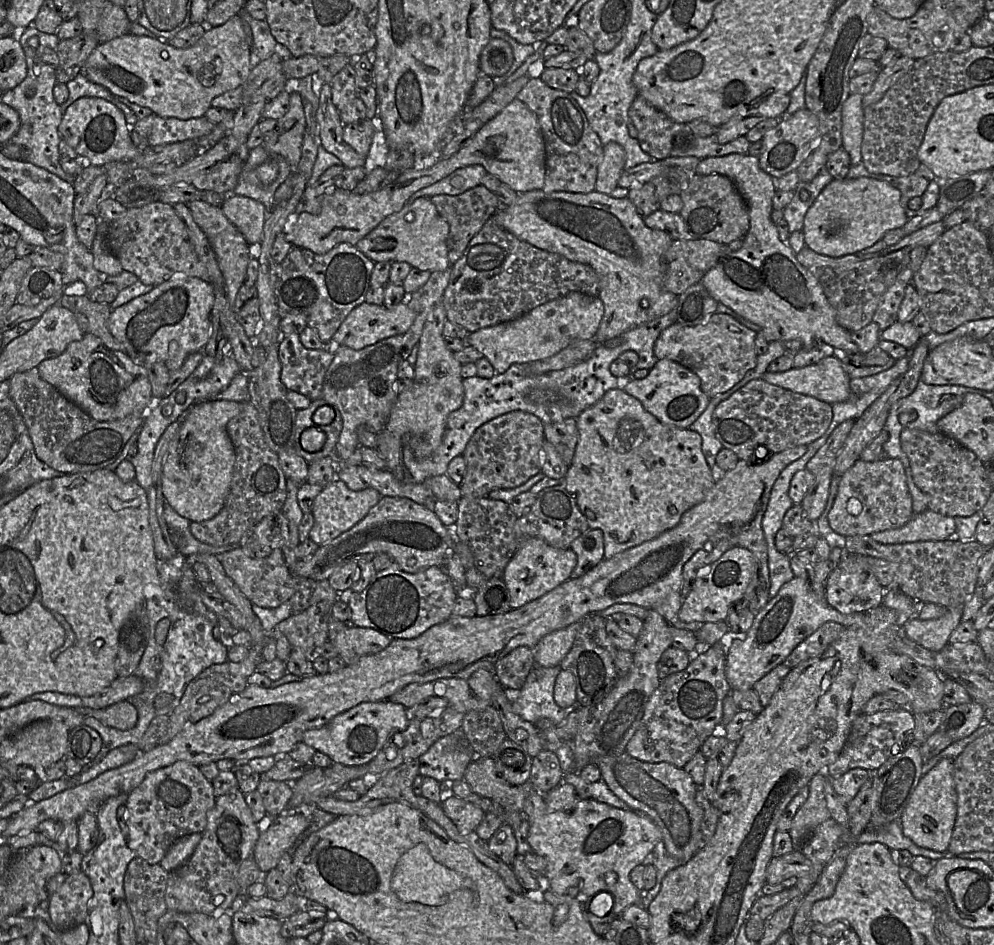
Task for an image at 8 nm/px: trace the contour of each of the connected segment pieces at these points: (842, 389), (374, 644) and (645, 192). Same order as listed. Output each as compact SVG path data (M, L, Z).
M840 354L784 372L766 371L761 378L770 384L812 396L829 404L852 398L851 379L843 369Z
M350 622L335 638L329 638L345 665L352 665L364 656L381 652L392 640L377 630L357 627Z
M673 166L650 181L631 186L627 197L642 218L660 209L661 202L670 195L679 195L688 187L696 174L692 169Z

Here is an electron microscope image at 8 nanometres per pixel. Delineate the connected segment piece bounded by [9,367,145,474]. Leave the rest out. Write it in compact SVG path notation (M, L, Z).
M38 369L15 373L10 379L9 394L21 413L33 442L38 459L62 474L93 472L106 468L123 451L135 431L142 426L145 414L131 414L119 420L97 421L79 406L65 398L52 385L44 381Z

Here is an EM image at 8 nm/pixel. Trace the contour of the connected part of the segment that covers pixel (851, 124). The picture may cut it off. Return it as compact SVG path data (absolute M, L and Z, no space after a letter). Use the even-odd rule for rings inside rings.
M850 94L842 106L842 148L844 148L851 160L851 165L861 162L861 143L863 138L863 105L862 95Z

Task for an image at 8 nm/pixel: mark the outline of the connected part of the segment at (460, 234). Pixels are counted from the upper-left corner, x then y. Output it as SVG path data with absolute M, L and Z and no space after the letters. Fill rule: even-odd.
M481 184L457 196L440 194L430 197L430 199L439 214L449 224L449 234L446 245L451 265L461 258L471 239L501 207L497 195Z

